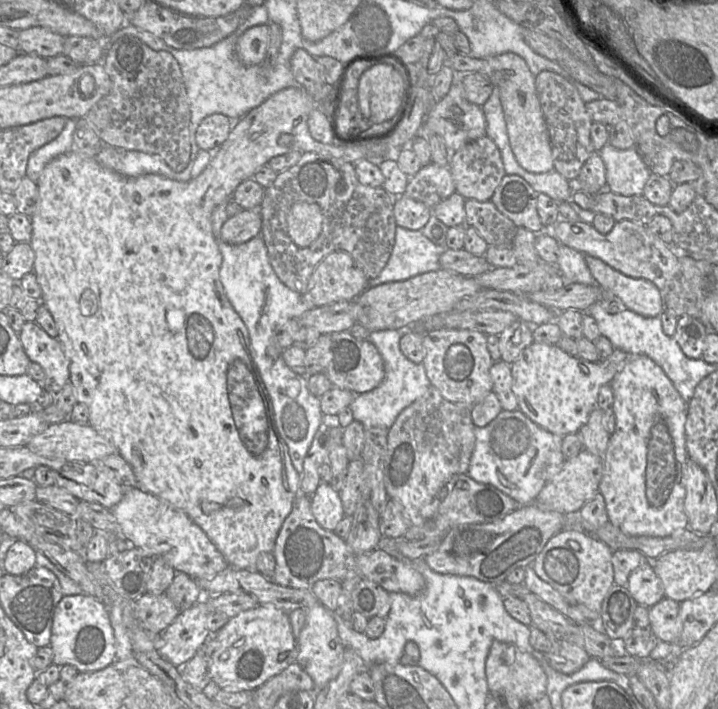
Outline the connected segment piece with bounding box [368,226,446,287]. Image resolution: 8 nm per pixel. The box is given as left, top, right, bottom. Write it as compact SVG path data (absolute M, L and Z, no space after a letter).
M396 227L391 256L380 274L369 280L368 287L405 281L414 276L436 271L443 248L438 247L419 230Z

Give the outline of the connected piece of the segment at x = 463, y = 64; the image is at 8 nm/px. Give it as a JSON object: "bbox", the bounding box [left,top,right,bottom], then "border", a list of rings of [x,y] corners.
{"bbox":[448,53,553,173],"border":[[[457,53],[448,60],[457,75],[478,72],[486,75],[498,88],[511,150],[518,164],[531,173],[546,173],[553,168],[548,130],[535,88],[535,77],[523,58],[514,53],[503,53],[475,59]]]}

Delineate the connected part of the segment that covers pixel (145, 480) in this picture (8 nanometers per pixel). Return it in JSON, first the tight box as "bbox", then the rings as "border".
{"bbox":[29,87,401,571],"border":[[[289,87],[274,93],[239,120],[233,120],[233,128],[227,140],[212,152],[207,167],[198,177],[186,182],[157,174],[125,177],[102,166],[95,157],[82,156],[73,151],[50,161],[36,182],[38,199],[36,209],[30,217],[32,236],[29,244],[35,253],[32,272],[42,291],[40,302],[47,307],[55,321],[57,339],[69,361],[69,382],[74,388],[77,402],[87,406],[89,425],[107,436],[117,452],[131,465],[137,478],[136,486],[184,511],[206,533],[229,567],[235,569],[256,571],[258,556],[273,552],[280,529],[292,510],[299,489],[300,474],[294,468],[287,445],[275,426],[270,400],[255,363],[248,329],[228,300],[219,278],[222,255],[212,231],[213,211],[233,195],[238,185],[253,178],[259,168],[267,165],[276,156],[293,151],[310,152],[352,164],[367,160],[379,165],[386,159],[397,161],[397,153],[401,150],[387,146],[386,141],[382,140],[352,145],[323,144],[316,141],[310,135],[307,125],[309,113],[315,106],[317,105],[302,88]]]}

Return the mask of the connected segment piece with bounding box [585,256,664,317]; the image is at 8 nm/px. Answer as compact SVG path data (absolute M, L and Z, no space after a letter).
M585 256L585 261L596 284L599 285L606 296L618 299L624 308L645 317L660 316L663 312L664 302L662 292L651 281L643 278L629 277L593 256Z

